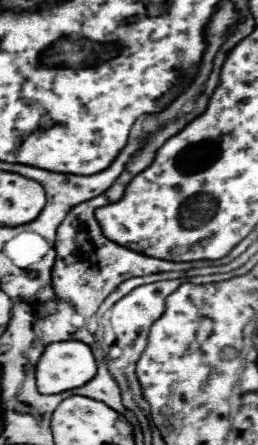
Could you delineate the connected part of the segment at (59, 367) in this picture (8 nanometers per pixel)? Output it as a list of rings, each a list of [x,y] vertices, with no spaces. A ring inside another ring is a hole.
[[[60,341],[46,345],[36,365],[36,385],[44,395],[82,387],[94,375],[94,355],[82,341]]]

